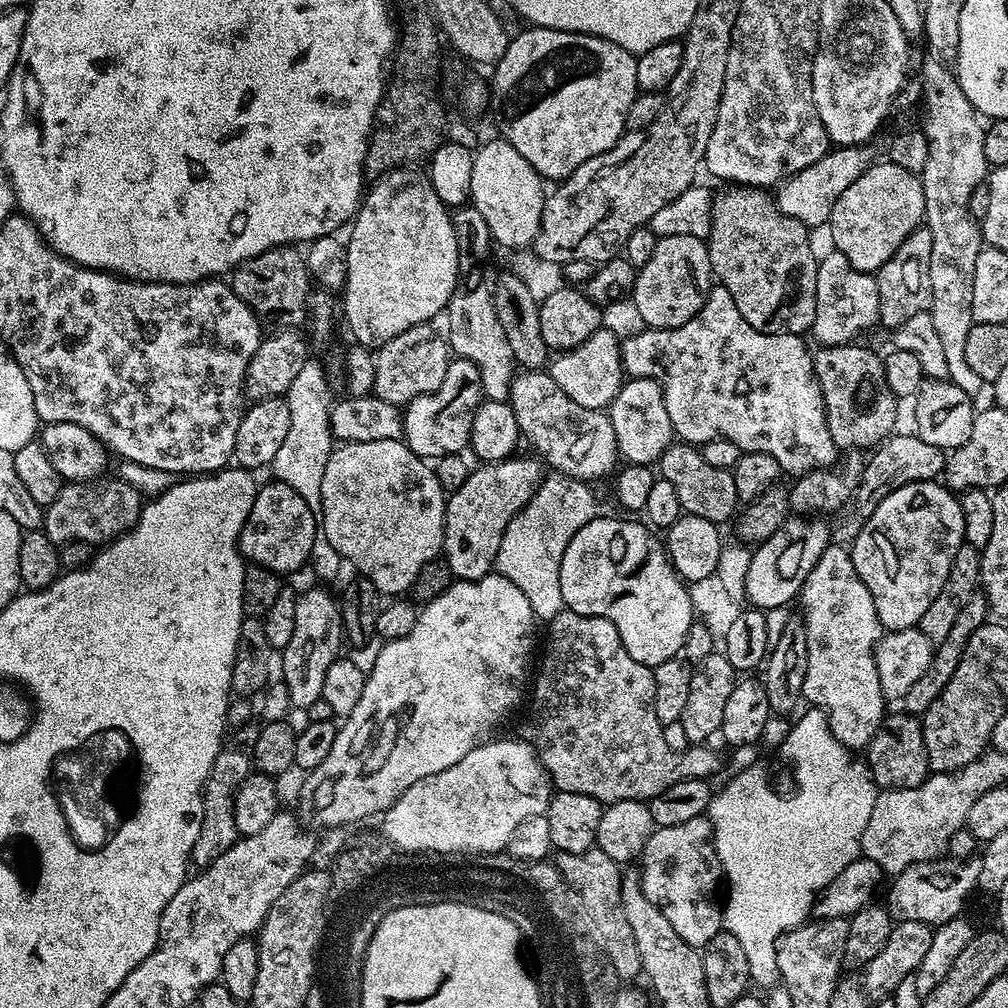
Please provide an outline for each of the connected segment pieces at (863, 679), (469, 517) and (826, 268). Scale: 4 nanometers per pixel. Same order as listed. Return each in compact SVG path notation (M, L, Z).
M832 542L824 549L818 562L815 562L809 576L800 588L798 603L802 613L806 632L806 674L803 699L811 707L820 708L828 716L832 733L841 737L856 736L859 732L866 734L873 731L874 725L864 722L860 716L860 708L868 708L868 596L866 582L858 578L858 570L854 570L851 551L837 542Z
M513 454L507 460L484 462L473 467L462 486L452 490L447 497L442 560L448 563L448 568L453 572L456 580L477 580L493 571L498 546L502 546L502 534L506 534L506 526L510 526L510 522L526 506L526 502L535 494L536 488L540 485L541 461L520 455Z
M829 250L819 257L816 266L816 309L811 335L816 336L816 344L851 345L859 332L876 326L880 319L878 286L871 272L859 272L852 266L846 254Z

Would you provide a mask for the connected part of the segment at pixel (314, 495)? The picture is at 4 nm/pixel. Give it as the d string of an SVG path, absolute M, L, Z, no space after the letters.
M310 358L298 370L294 382L290 382L286 399L290 406L290 430L286 430L286 438L278 454L274 454L270 465L275 479L279 483L290 486L310 506L314 513L321 511L320 495L322 494L322 476L325 473L327 459L334 449L332 423L328 421L328 413L334 403L333 385L330 383L325 365L319 364L316 358Z

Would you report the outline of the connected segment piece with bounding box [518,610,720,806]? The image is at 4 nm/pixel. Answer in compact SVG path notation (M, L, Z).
M561 610L551 620L547 621L546 628L548 628L548 641L544 644L544 657L540 660L540 669L537 672L535 669L534 679L530 684L530 695L526 700L528 709L525 710L524 717L520 720L518 736L519 739L525 740L527 744L531 744L533 750L538 754L542 766L548 771L548 777L559 791L584 792L590 798L600 801L601 805L604 806L623 800L637 799L649 802L668 787L674 786L678 778L681 780L698 779L707 781L711 778L710 776L719 770L719 754L712 752L708 756L707 750L704 749L707 747L689 747L692 749L689 752L682 753L679 760L675 750L668 745L668 740L664 737L665 725L660 724L658 714L655 713L655 674L653 669L647 668L642 662L637 662L635 658L630 658L630 650L626 650L626 646L622 646L622 638L618 634L614 622L610 622L601 616L587 616L586 614Z

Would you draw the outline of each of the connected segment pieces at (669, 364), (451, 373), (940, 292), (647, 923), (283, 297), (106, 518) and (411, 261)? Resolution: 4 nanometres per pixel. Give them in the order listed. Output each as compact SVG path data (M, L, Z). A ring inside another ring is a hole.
M716 286L704 299L702 310L690 322L686 322L677 328L650 328L641 327L641 332L633 336L623 337L620 345L620 361L624 364L624 371L629 377L650 378L660 384L664 391L666 402L666 414L670 414L672 431L683 443L699 446L711 440L729 440L740 447L741 452L765 452L770 454L778 462L781 473L788 472L792 478L803 476L804 473L814 471L816 468L831 468L838 460L838 447L830 436L830 429L827 425L826 410L824 409L823 394L819 383L816 380L815 370L812 369L813 353L804 345L804 336L794 334L770 334L762 330L754 330L742 314L738 314L738 306L734 306L734 298L730 298L730 290Z
M449 359L442 386L414 398L403 409L403 442L414 454L423 458L439 458L456 452L463 453L469 447L468 439L474 414L483 399L485 399L484 387L478 366L470 360Z
M974 107L922 108L922 131L927 138L926 166L920 173L924 198L924 224L930 230L929 312L934 330L945 351L948 377L953 384L971 396L976 396L984 382L967 365L966 335L974 321L974 269L978 254L984 246L977 217L970 212L976 188L987 179L990 165L984 156L984 131Z
M627 867L621 873L620 893L626 920L638 945L641 971L650 978L651 991L657 1003L663 1000L686 1000L686 996L709 996L706 992L704 959L701 951L684 942L674 931L666 916L654 902L646 898L641 888L637 867Z
M296 246L271 248L249 260L236 265L230 276L232 289L261 318L273 316L276 320L296 322L304 320L308 307L310 277L305 253ZM300 251L300 252L299 252Z
M113 478L103 482L68 482L61 487L58 498L44 508L42 531L57 546L81 540L84 544L103 545L111 542L136 525L140 517L142 497L134 486L124 480Z
M401 166L385 172L381 178L377 179L363 195L360 207L357 208L356 215L353 217L351 226L349 227L350 234L346 236L345 248L347 250L347 282L343 286L342 296L345 296L342 302L344 304L344 314L353 335L353 341L364 346L369 350L375 350L381 347L390 338L396 337L402 331L409 329L410 326L416 324L429 323L433 321L445 311L446 305L453 294L458 290L458 274L461 273L460 255L458 254L457 239L454 236L454 228L451 217L451 211L447 205L438 198L437 192L434 190L431 181L423 171L412 170L416 169L410 166Z

